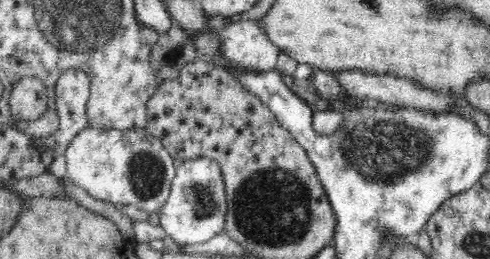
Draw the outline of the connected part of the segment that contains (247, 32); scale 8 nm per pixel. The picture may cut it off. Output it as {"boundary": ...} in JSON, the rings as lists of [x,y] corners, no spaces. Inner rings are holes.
{"boundary":[[[242,19],[241,21],[232,22],[217,34],[218,41],[216,41],[216,45],[218,45],[218,48],[212,56],[212,61],[220,69],[240,75],[275,71],[280,50],[266,39],[259,22],[256,20]]]}

